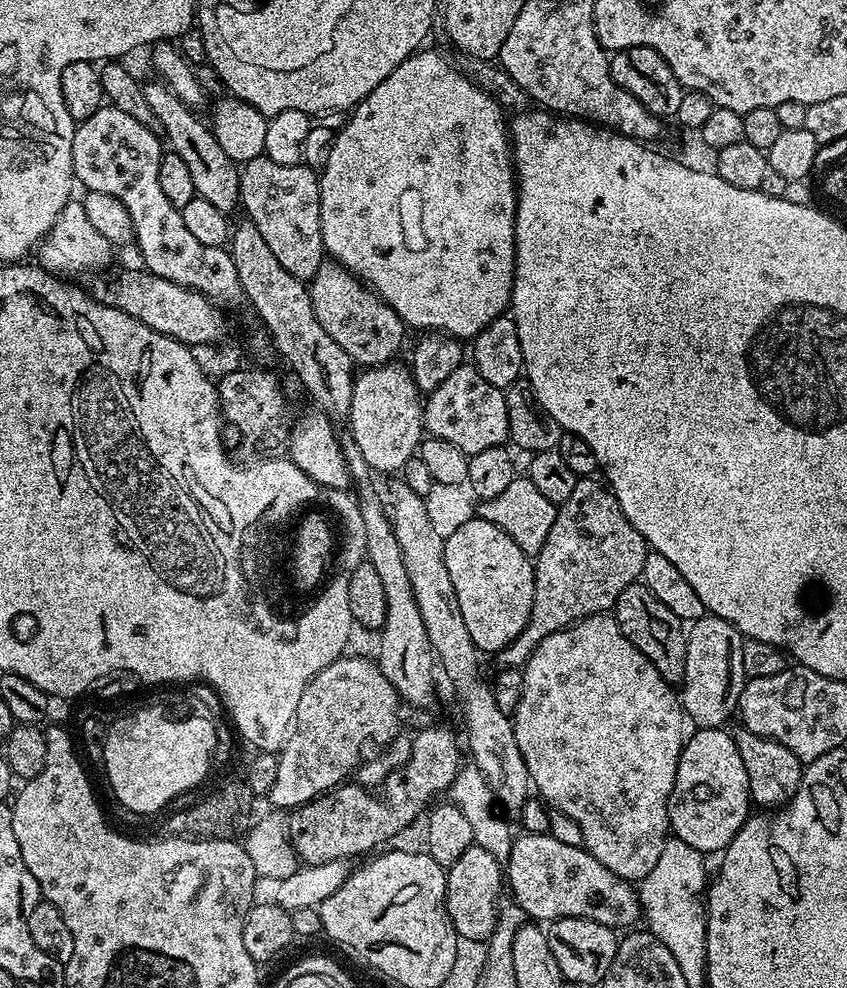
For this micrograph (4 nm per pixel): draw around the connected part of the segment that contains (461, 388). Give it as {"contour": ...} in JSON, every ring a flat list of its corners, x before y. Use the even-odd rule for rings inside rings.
{"contour":[[461,366,438,386,438,390,427,393,426,399,422,404,422,428,428,436,437,436,446,442,458,446,465,456,473,456,482,450,501,447,508,440,508,419,506,418,506,398,504,397,505,389,498,386,490,386,482,374,471,366]]}

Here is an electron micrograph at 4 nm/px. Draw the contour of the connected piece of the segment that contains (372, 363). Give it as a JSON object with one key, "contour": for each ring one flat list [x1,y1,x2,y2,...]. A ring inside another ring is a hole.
{"contour":[[326,260,308,284,311,308,318,324,359,367,376,367,393,361,404,342,406,325,371,289,335,261]]}

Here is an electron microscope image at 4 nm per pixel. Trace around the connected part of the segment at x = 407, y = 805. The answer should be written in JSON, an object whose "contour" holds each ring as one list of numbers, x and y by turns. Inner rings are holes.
{"contour":[[424,728,416,737,411,737,410,747,404,764,397,772,392,772,384,780,380,788,380,796,367,792,351,782,344,782,338,788,325,792,317,800,304,804,301,808,291,809,289,820,286,820,286,831,291,841,292,849,304,864,321,864,335,860,351,861,352,856,363,857,377,851,387,840,392,840,403,828,408,828,416,819,425,815,426,809,437,799,436,795,447,793,449,786,460,773,462,761,462,744,456,741,456,736,448,728]]}

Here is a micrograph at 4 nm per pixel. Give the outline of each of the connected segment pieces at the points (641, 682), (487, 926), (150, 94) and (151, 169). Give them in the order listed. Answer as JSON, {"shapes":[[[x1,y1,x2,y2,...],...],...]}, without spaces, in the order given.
{"shapes":[[[612,614,587,616,577,624,570,624,567,628,550,634,550,638,542,638,534,654,530,654,530,658,522,666,522,671,522,698,518,698,518,706,515,712,511,713,512,729,518,742,518,750,526,762,528,779,535,795,549,809,566,814,566,818,574,818,574,822,578,822,579,828,582,829,583,847,587,848,590,854,594,854,594,858,598,858,598,862,602,862,606,870,614,870,614,874,629,882,639,882,646,878,646,874,650,874,650,869,658,863,662,846,670,839,668,799,672,793,680,752,686,739,686,717,680,706,679,695,674,691,673,685,667,684,662,674,654,670,654,662,650,662,650,658,646,658,646,654,635,648,626,638,626,634,622,634,616,617]],[[473,844,470,850,466,850,466,854,462,854,462,858,458,858,458,862,454,862,454,866,446,869,446,875,448,881,444,905,457,937,461,941,487,942,496,929,496,913,502,903,502,862,494,858,494,854,482,850,482,846]],[[158,80,146,82,143,85,143,94,146,104,148,104,153,121,158,122,161,135,165,138,167,147,178,154,190,173,190,179,194,184,196,195,210,202,214,210,231,214,237,211,240,204,240,168,237,161,232,160,224,150,220,148,220,143,211,132,209,125,196,116,198,115,187,104,181,102,179,98,166,84]],[[101,106,90,118,76,125,72,143,72,174,85,185,87,191,110,194,130,214,134,248,144,259,143,267,158,278,166,278,178,286,201,292,217,306,232,304,241,299,238,270,224,248,202,246,186,230,180,209,162,194,160,186,160,158,162,140,151,136,143,123,113,106]]]}

